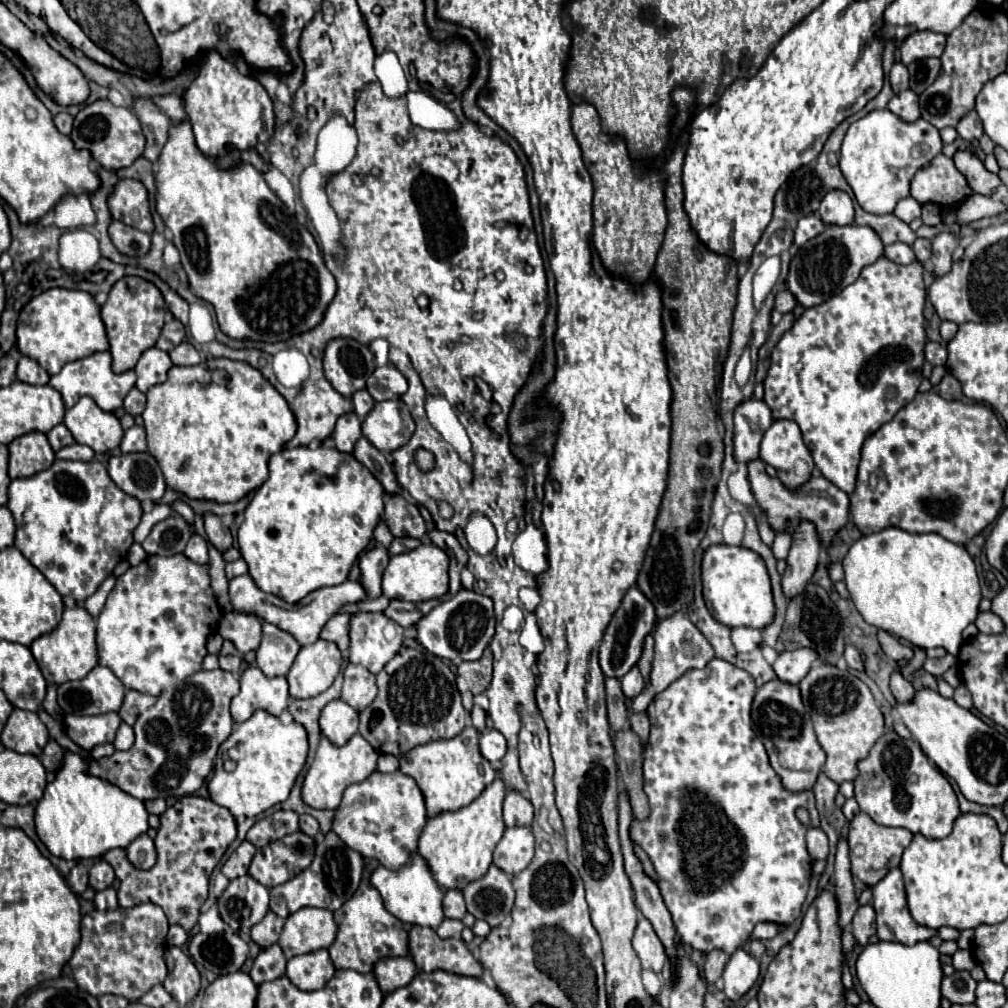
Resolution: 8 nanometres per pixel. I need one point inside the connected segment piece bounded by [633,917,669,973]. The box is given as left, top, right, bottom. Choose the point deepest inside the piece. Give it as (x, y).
(649, 949)

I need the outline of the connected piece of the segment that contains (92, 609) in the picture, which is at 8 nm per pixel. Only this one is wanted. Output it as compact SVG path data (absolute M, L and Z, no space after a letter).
M115 577L105 579L105 583L101 583L101 587L99 587L99 589L85 601L85 609L87 609L95 619L99 617L99 613L101 613L101 609L103 609L103 605L105 605L107 595L111 593L113 585L115 585Z

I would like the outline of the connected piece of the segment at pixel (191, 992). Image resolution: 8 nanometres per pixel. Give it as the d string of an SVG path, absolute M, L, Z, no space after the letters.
M167 947L165 951L165 963L167 963L167 979L163 983L165 991L171 995L171 999L177 1003L177 1005L185 1005L189 1001L195 999L195 995L199 993L199 971L195 967L195 963L191 961L191 957L187 957L179 947Z

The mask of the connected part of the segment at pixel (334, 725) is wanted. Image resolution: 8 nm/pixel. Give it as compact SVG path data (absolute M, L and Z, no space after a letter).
M335 699L327 703L325 709L321 711L319 725L323 737L327 737L335 745L345 745L357 733L359 713L345 701Z

